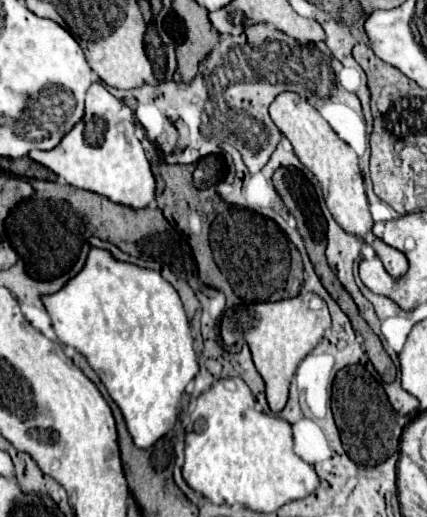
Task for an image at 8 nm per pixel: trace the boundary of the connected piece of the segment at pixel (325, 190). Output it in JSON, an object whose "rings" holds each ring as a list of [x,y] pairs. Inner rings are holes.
{"rings":[[[296,92],[278,94],[274,98],[274,102],[270,104],[270,118],[278,126],[278,130],[292,142],[298,160],[322,184],[322,194],[324,194],[326,206],[332,212],[334,220],[346,232],[360,236],[364,242],[368,242],[376,250],[386,272],[392,278],[400,278],[408,270],[408,260],[400,250],[384,244],[380,238],[376,238],[372,234],[372,222],[374,220],[372,220],[370,210],[368,210],[368,200],[366,200],[366,194],[364,194],[364,180],[362,180],[362,174],[360,174],[360,168],[358,168],[356,152],[344,140],[340,140],[338,134],[330,128],[330,124],[320,116],[320,112],[316,108],[312,108]]]}

